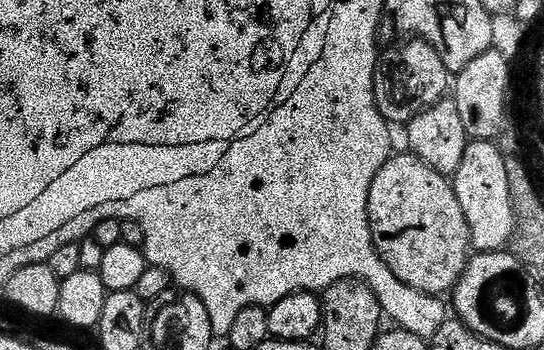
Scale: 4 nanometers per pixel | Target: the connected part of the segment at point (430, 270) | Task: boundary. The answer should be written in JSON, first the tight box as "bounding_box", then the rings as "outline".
{"bounding_box":[367,155,471,297],"outline":[[[390,155],[389,161],[377,171],[371,182],[367,214],[369,229],[373,235],[373,245],[383,258],[383,262],[387,262],[391,274],[399,278],[399,282],[420,292],[444,297],[452,293],[458,276],[465,271],[465,266],[471,259],[467,218],[463,214],[463,206],[459,206],[459,198],[455,194],[452,183],[446,177],[431,170],[431,166],[424,164],[418,156],[397,155]]]}

